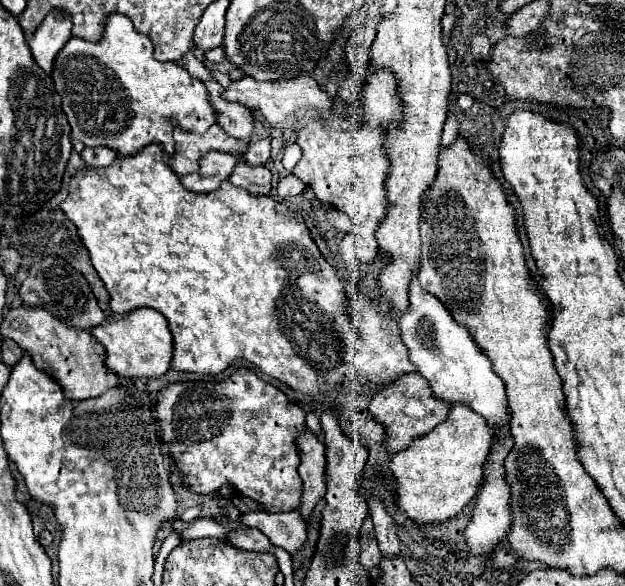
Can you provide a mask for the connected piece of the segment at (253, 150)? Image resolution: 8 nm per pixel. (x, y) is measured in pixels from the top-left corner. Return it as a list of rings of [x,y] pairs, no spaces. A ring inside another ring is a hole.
[[[262,138],[256,144],[250,144],[246,150],[246,160],[248,164],[266,164],[270,160],[270,146],[272,138]]]

